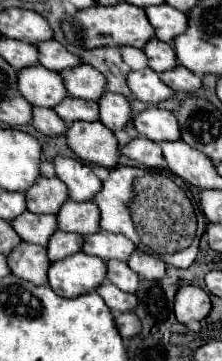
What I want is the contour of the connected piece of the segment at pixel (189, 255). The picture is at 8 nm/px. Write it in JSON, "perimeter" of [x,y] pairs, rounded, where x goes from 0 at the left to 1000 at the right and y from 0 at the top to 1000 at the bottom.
{"perimeter":[[[874,662],[865,679],[856,679],[847,690],[811,695],[811,701],[775,701],[775,706],[721,706],[721,717],[730,717],[739,729],[757,729],[757,734],[784,734],[784,740],[820,740],[820,745],[838,745],[838,740],[856,740],[856,734],[874,729],[883,701],[892,701],[892,662]]]}

